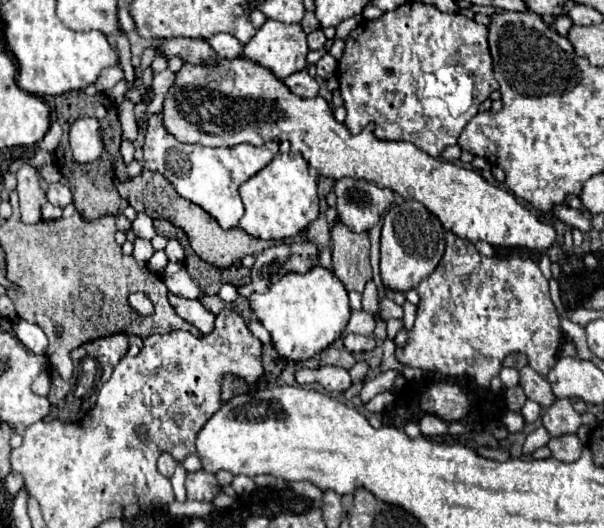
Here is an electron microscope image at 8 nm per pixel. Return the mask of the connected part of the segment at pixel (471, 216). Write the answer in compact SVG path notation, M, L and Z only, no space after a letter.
M236 56L232 60L218 60L216 64L188 64L184 62L182 68L174 74L174 84L168 90L164 104L162 104L162 124L172 132L172 136L182 144L202 144L202 146L238 146L238 144L252 144L262 146L272 140L288 140L294 152L300 152L306 162L332 180L340 178L364 178L376 182L378 186L388 186L390 190L398 192L404 200L422 202L446 230L454 232L456 236L474 242L488 242L492 246L522 246L530 250L546 250L554 244L556 232L554 228L540 220L534 212L526 206L518 204L518 200L504 188L498 188L486 182L480 174L470 168L458 166L454 162L446 162L440 158L432 158L426 152L418 150L410 142L390 142L380 140L374 136L374 124L368 124L360 134L350 134L344 122L334 118L330 104L316 96L316 98L300 98L290 92L290 88L274 76L272 70L244 58Z

